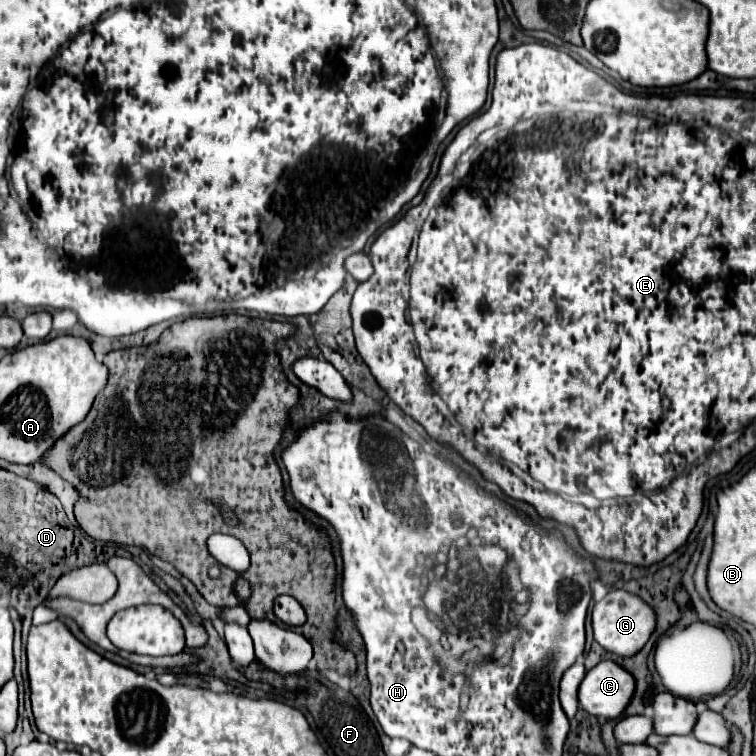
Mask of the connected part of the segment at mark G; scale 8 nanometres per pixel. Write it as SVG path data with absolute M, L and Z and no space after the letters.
M611 590L601 602L595 602L593 606L593 634L595 640L609 652L615 652L619 656L633 656L637 654L649 640L649 636L655 632L655 610L641 600L639 596L627 592L627 590Z

